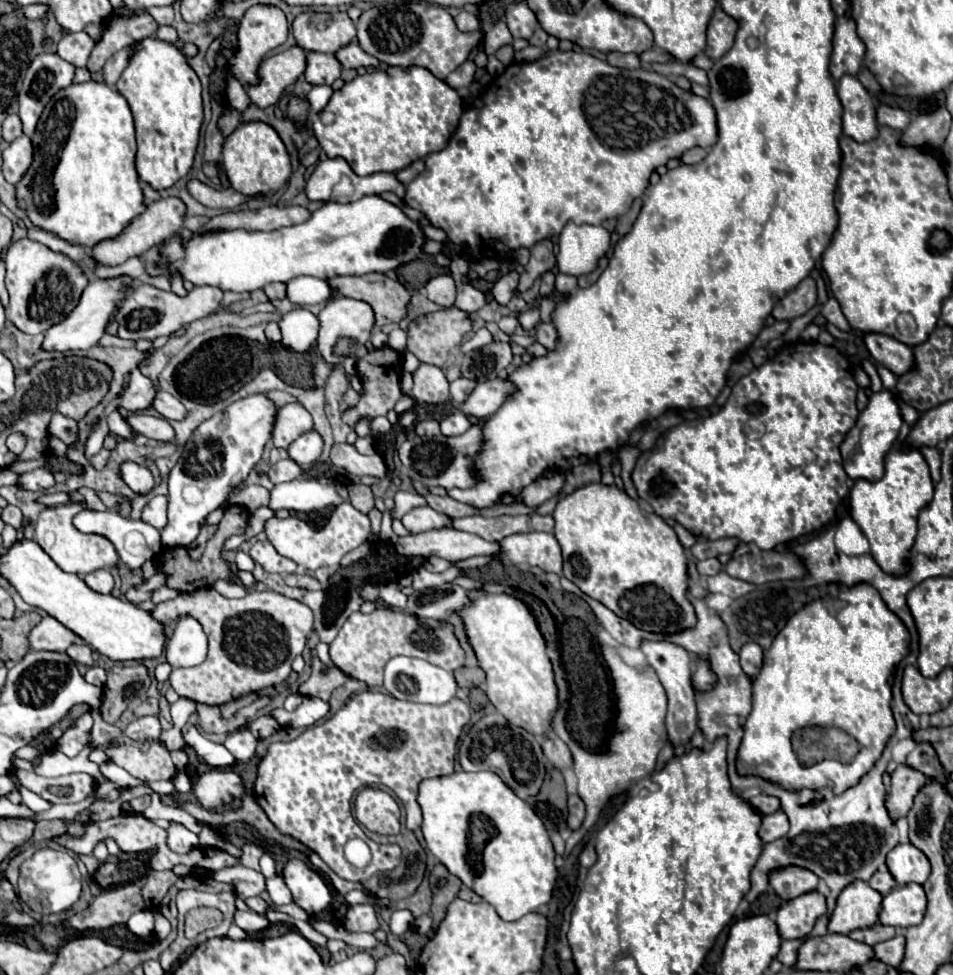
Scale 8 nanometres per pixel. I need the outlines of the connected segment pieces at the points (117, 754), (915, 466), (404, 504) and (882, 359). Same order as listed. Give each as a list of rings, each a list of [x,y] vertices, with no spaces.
[[[150,740],[146,744],[148,748],[144,750],[144,746],[128,746],[128,744],[102,744],[98,746],[100,750],[104,750],[108,754],[108,758],[122,766],[126,772],[130,772],[132,776],[150,782],[150,780],[172,780],[176,776],[176,768],[170,760],[170,752],[160,744]]]
[[[898,448],[890,452],[884,460],[886,472],[876,482],[858,480],[850,490],[850,514],[852,520],[864,530],[864,536],[870,542],[870,552],[876,564],[886,574],[900,574],[904,570],[904,558],[908,558],[908,550],[912,550],[912,542],[918,534],[918,514],[932,502],[934,484],[930,478],[930,470],[926,460],[918,450],[904,452]]]
[[[398,490],[396,496],[394,496],[394,510],[392,510],[392,516],[394,518],[402,518],[410,508],[416,508],[416,506],[426,506],[426,498],[416,494],[416,492],[404,492],[404,490]]]
[[[866,334],[864,342],[872,358],[880,366],[894,372],[896,376],[904,374],[904,370],[912,370],[912,348],[910,346],[884,334]]]

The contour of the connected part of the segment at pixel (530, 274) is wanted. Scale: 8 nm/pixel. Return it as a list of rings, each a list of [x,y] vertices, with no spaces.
[[[542,240],[530,248],[530,262],[524,266],[524,272],[518,280],[518,292],[526,292],[532,282],[542,276],[546,270],[552,270],[556,264],[554,244],[550,240]]]

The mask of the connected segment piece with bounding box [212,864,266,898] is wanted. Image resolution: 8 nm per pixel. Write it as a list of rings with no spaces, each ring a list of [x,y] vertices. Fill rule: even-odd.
[[[242,864],[222,868],[222,870],[214,872],[212,878],[218,880],[218,882],[232,884],[236,888],[236,896],[240,896],[240,898],[258,896],[258,894],[266,892],[264,876],[260,872],[254,872],[254,870],[246,868],[246,866],[242,866]]]

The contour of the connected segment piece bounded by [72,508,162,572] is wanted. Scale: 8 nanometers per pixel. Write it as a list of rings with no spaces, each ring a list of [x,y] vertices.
[[[80,510],[72,524],[76,526],[76,530],[84,532],[84,534],[100,534],[104,538],[108,538],[118,554],[120,554],[120,560],[126,568],[130,568],[132,572],[140,570],[142,564],[150,558],[154,558],[156,554],[162,552],[162,546],[160,546],[160,532],[156,528],[152,528],[150,524],[142,522],[142,520],[132,520],[132,518],[122,518],[120,514],[112,512],[112,510],[106,510],[106,512],[96,512],[96,510]]]

